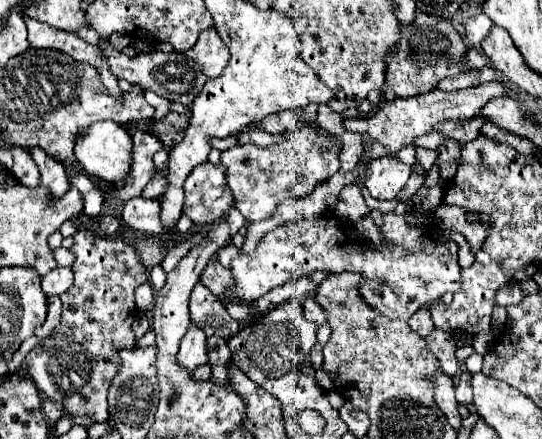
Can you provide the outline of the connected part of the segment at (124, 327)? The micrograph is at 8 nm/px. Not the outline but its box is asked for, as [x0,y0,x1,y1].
[26,229,148,423]

